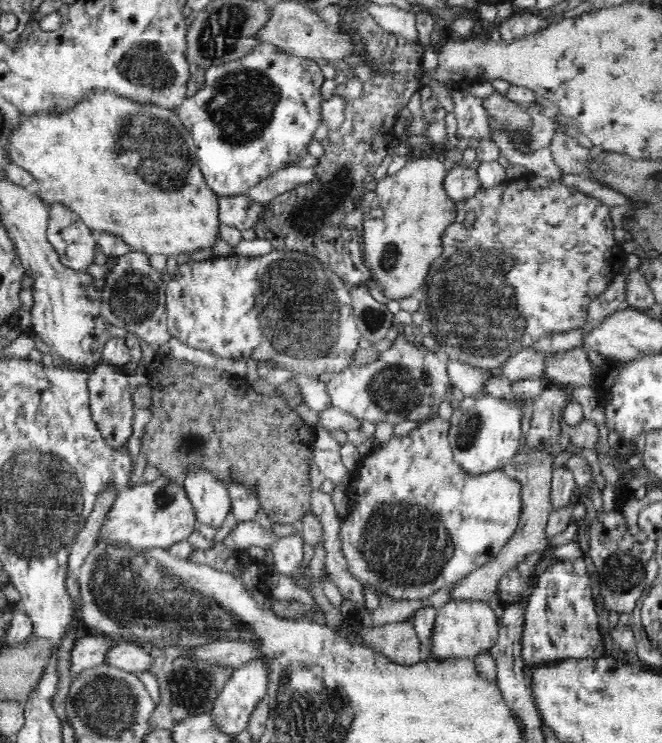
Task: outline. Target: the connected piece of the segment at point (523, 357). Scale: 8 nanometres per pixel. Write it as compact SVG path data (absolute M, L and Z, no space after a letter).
M533 346L509 356L498 370L501 377L514 382L536 377L543 379L544 366L546 366L546 356L542 357L541 352Z

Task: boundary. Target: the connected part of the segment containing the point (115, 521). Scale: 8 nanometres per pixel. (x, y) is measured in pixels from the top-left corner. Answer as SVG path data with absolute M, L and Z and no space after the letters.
M162 475L152 482L118 491L95 542L104 543L104 547L130 547L137 551L168 549L176 542L187 540L195 530L196 522L181 482Z

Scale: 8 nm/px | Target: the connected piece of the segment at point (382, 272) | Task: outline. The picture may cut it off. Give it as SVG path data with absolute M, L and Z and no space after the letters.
M436 157L410 159L404 167L395 174L386 175L376 184L378 208L382 208L384 218L363 220L362 235L364 238L364 263L371 270L370 282L380 286L388 300L407 299L421 292L424 279L427 277L432 262L440 256L442 243L440 236L449 224L456 218L454 200L442 186L442 180L447 176L447 166L444 160Z

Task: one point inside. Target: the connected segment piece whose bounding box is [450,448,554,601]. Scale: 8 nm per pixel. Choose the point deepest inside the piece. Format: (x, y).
(533, 469)

